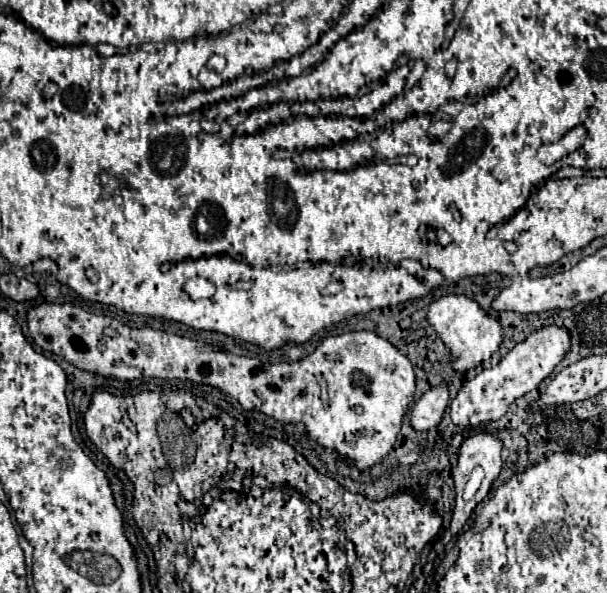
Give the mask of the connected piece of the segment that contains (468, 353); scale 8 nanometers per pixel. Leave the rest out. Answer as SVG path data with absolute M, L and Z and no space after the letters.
M455 294L441 296L439 300L435 300L429 306L427 320L435 328L435 332L443 340L443 344L447 348L451 348L453 372L461 372L461 374L465 374L471 368L477 368L483 360L489 360L499 350L499 346L505 338L505 330L503 330L501 322L497 318L489 316L487 312L483 312L483 308L467 296L455 296Z

